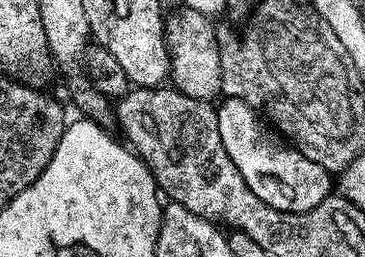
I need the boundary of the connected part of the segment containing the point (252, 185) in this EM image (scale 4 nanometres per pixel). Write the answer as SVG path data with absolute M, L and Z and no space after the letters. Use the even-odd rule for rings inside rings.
M241 99L223 100L224 104L216 107L218 133L222 133L222 145L230 155L230 161L242 175L242 181L258 197L279 211L302 213L314 209L324 198L333 194L334 175L318 161L310 161L297 147L278 137L277 132Z

